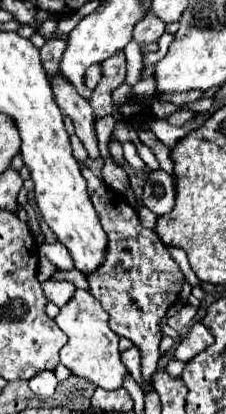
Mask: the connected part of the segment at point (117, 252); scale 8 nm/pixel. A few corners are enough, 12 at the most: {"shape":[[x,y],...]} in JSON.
{"shape":[[82,168],[108,234],[90,294],[110,328],[160,358],[184,274],[122,194]]}

